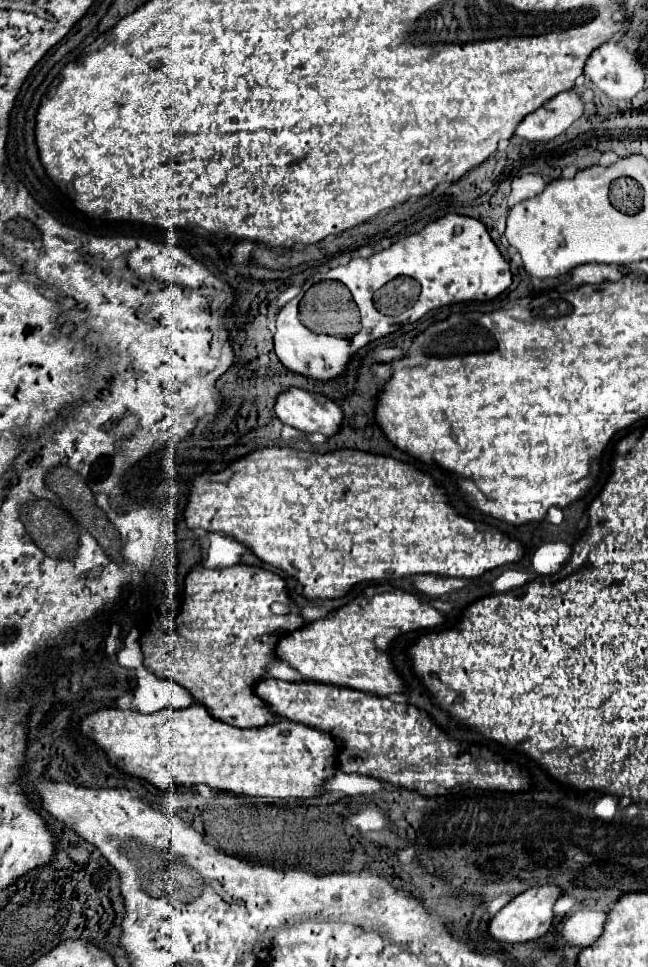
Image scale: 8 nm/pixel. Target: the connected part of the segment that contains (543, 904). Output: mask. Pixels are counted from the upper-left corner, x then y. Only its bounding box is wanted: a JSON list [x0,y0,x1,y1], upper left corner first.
[490,884,562,942]

